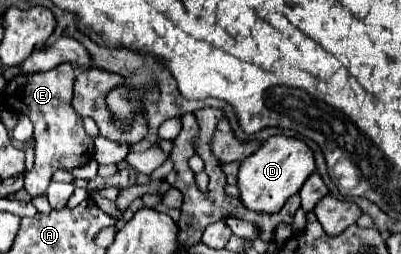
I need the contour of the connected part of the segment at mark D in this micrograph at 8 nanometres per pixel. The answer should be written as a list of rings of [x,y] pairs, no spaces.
[[[271,135],[261,149],[257,149],[251,157],[247,157],[241,163],[239,169],[239,199],[243,201],[245,207],[253,211],[265,211],[265,213],[275,213],[283,207],[283,203],[299,193],[303,187],[303,181],[315,171],[315,155],[307,147],[305,141],[295,139],[295,137],[285,137],[285,135]]]

